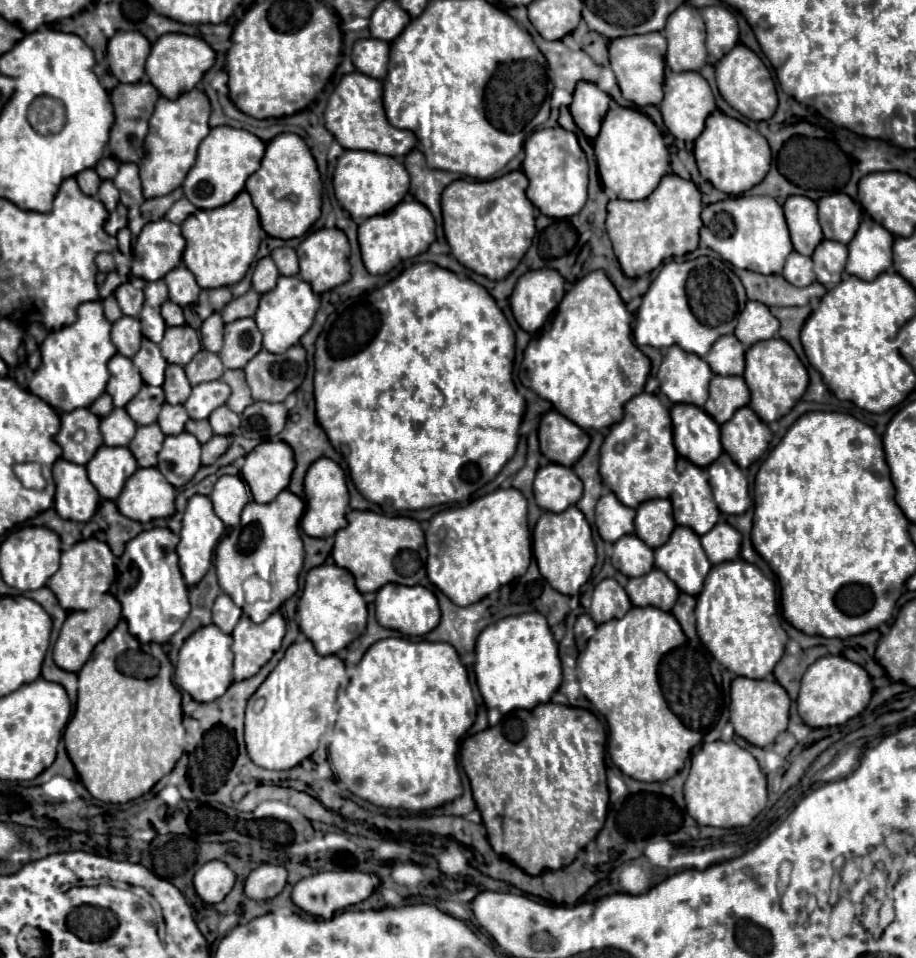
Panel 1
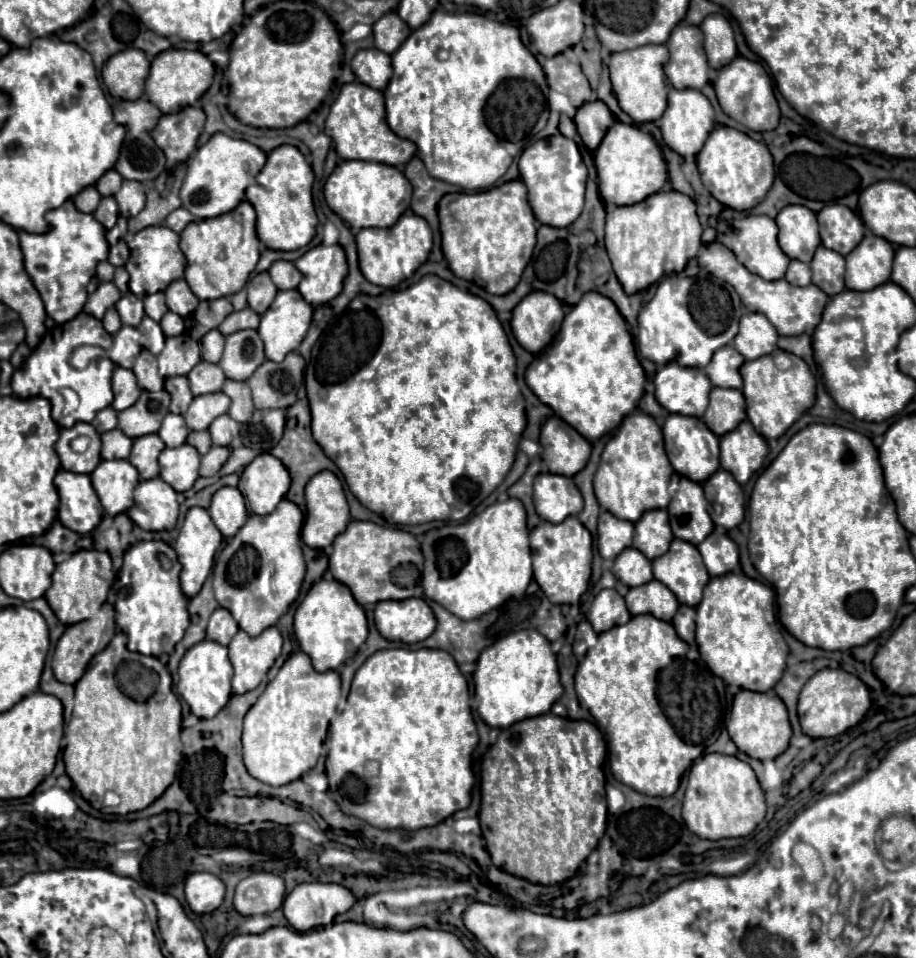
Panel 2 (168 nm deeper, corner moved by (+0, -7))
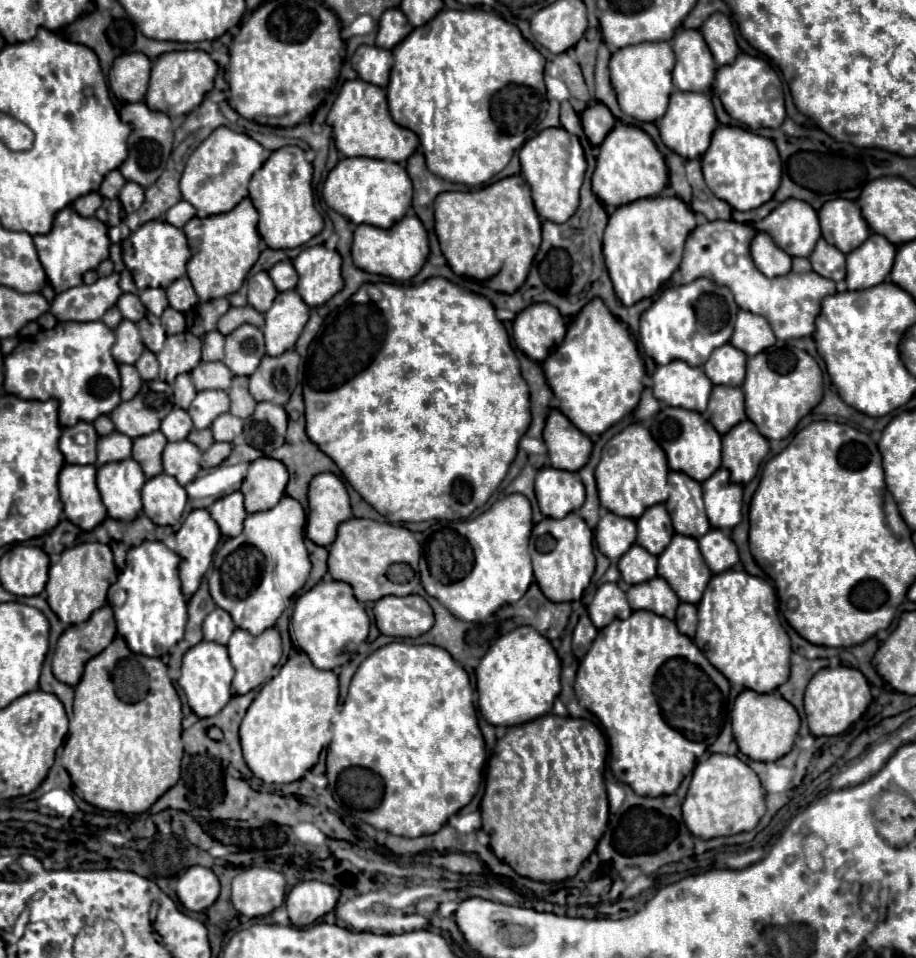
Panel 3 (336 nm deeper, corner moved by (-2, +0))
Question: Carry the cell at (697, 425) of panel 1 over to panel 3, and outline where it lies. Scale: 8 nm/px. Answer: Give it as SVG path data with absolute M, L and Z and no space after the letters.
M664 406L652 420L652 436L660 442L668 456L670 468L676 472L684 472L690 478L704 482L720 468L720 434L702 414Z

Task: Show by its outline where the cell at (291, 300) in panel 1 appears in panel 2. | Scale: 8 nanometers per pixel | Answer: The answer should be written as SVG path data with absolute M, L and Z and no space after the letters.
M292 289L292 291L278 291L274 303L270 305L270 309L260 318L260 327L258 327L258 335L263 341L264 349L266 349L266 357L270 361L280 363L290 351L296 351L298 345L302 343L310 321L312 321L312 313L314 309L302 299L302 295Z

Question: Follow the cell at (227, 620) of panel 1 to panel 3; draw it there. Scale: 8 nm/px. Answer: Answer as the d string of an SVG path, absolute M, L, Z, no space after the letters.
M214 608L202 624L202 632L204 632L204 640L210 642L218 642L218 644L226 644L232 636L232 632L236 630L236 624L232 622L230 614L222 608Z

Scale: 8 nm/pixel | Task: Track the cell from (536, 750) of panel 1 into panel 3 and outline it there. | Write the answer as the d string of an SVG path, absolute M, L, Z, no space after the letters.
M544 714L520 726L510 726L506 736L496 742L488 762L486 792L480 804L482 830L490 836L492 852L516 874L530 880L560 882L576 876L578 868L594 852L608 825L610 812L604 783L606 753L608 742L604 734L596 724L584 718Z

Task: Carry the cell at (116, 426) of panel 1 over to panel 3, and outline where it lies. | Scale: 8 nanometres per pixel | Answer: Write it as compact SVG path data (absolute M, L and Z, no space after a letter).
M118 430L98 440L98 464L124 460L130 456L130 452L132 452L132 438L128 438L126 434L120 434Z

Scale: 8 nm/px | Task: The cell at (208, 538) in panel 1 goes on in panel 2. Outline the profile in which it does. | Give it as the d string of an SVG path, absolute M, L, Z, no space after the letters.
M192 507L186 515L186 521L184 521L184 525L180 529L180 535L176 539L176 545L174 545L174 549L178 553L178 561L182 565L180 587L182 587L186 597L194 597L202 589L208 573L212 571L214 555L216 555L216 549L220 547L220 543L222 543L222 533L212 523L208 511L202 509L202 507Z

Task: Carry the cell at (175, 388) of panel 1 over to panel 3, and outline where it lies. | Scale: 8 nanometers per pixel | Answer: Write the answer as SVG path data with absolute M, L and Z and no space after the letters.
M180 374L180 378L174 380L174 402L176 406L188 410L190 402L196 396L196 388L192 386L192 380L188 374Z

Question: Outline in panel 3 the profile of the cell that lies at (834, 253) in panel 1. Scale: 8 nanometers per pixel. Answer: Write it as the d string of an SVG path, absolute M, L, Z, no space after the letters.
M824 238L818 240L810 262L812 262L812 270L828 280L840 282L846 278L846 264L844 264L846 256L832 244L828 244Z

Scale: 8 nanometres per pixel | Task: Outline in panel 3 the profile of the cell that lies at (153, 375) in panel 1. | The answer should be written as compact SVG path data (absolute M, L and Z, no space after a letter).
M144 350L142 356L134 364L136 372L140 374L142 380L156 380L158 378L158 360L156 354L150 350Z

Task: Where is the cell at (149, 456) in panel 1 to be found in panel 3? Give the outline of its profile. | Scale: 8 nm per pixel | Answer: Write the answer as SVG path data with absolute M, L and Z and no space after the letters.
M160 430L152 432L152 434L144 434L140 438L134 440L132 446L132 458L142 466L146 478L152 478L156 474L162 474L162 460L160 454L166 446L166 438Z

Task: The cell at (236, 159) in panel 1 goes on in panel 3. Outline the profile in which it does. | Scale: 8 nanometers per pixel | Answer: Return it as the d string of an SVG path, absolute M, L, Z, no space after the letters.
M220 126L190 154L180 180L182 196L204 216L228 212L242 198L248 196L248 182L252 174L266 162L268 156L270 152L264 150L250 136L238 134L226 126Z

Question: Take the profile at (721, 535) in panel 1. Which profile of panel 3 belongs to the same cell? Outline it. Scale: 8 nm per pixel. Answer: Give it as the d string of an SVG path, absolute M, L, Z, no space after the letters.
M712 528L704 538L698 540L700 552L704 554L704 560L708 562L710 570L714 574L720 574L724 570L730 570L738 564L738 548L728 532Z

